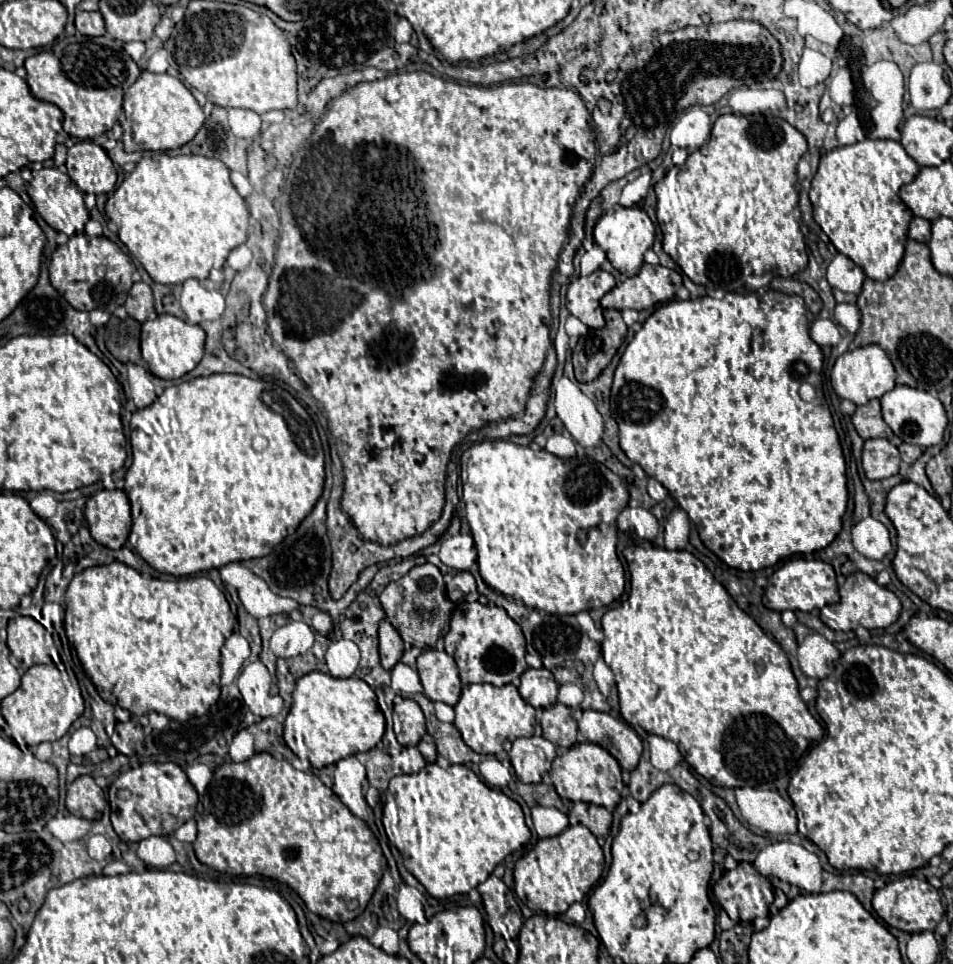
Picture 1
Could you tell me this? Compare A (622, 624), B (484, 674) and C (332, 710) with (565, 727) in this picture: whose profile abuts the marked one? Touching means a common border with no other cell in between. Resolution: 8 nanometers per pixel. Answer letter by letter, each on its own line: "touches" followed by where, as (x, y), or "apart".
A: apart
B: apart
C: apart

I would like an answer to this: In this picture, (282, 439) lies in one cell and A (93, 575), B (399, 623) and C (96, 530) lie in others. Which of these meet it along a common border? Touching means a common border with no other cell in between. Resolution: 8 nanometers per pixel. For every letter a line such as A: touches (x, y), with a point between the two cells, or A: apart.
A: touches (189, 575)
B: apart
C: touches (130, 512)

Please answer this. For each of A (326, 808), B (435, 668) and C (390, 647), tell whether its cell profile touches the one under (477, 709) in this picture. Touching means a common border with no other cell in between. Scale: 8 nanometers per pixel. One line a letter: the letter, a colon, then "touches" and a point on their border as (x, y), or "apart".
A: apart
B: touches (460, 695)
C: apart

